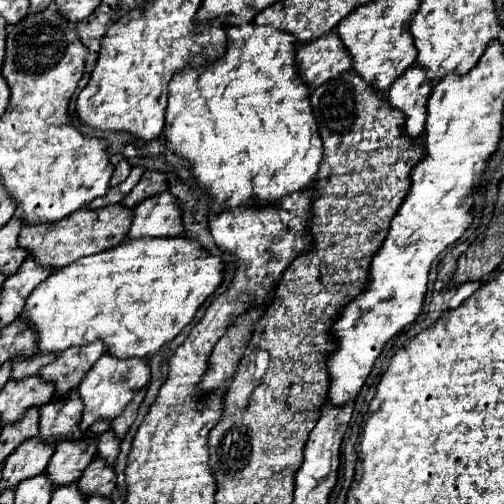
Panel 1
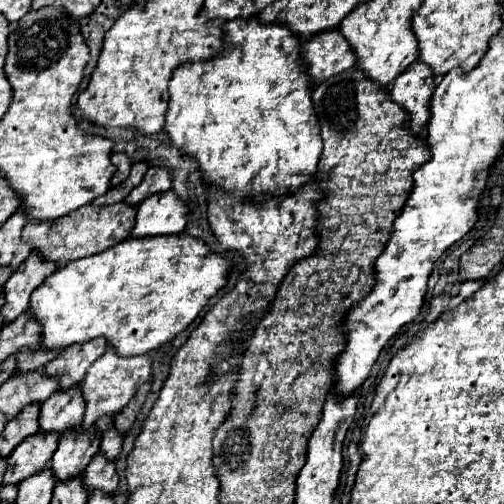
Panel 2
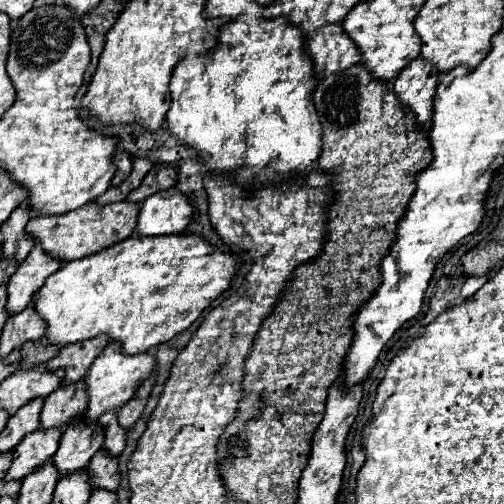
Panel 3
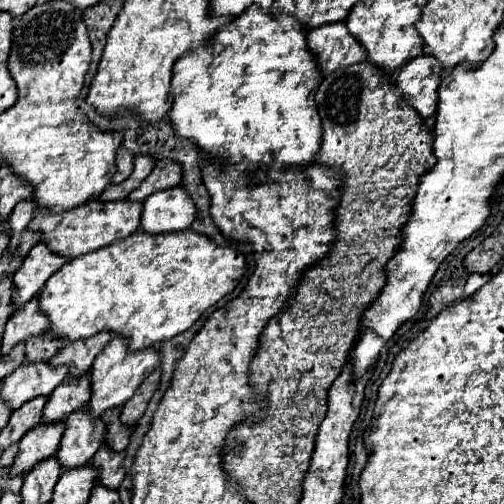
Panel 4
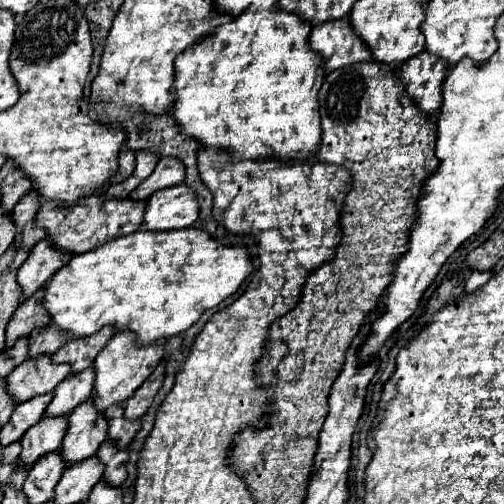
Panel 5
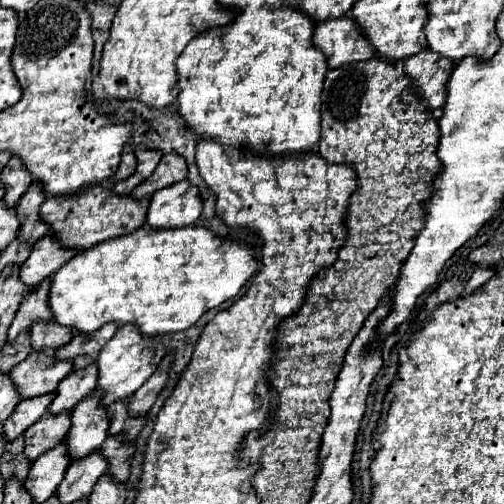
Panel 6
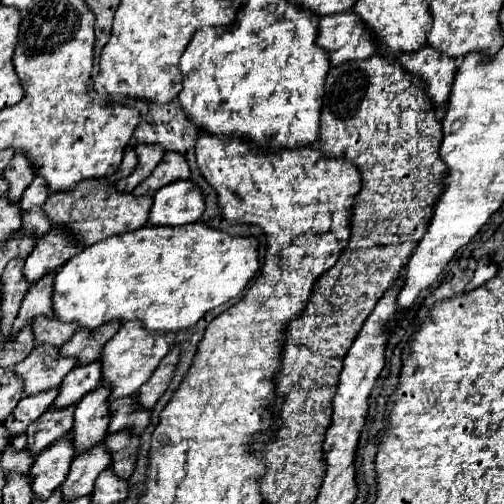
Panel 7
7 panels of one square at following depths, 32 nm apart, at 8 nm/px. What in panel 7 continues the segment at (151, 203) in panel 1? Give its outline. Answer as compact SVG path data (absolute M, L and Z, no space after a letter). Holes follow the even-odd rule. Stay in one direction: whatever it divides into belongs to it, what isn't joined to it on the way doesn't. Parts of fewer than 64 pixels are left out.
M176 180L168 188L154 194L150 224L154 226L182 226L196 222L204 212L204 194L192 180Z

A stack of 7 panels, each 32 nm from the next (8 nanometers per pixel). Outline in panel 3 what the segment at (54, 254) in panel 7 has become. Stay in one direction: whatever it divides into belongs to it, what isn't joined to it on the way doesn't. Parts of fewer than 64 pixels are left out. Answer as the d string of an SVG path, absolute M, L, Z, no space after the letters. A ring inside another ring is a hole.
M32 248L8 282L8 314L14 316L30 304L32 296L42 288L46 278L60 268L60 260L48 260L40 248Z

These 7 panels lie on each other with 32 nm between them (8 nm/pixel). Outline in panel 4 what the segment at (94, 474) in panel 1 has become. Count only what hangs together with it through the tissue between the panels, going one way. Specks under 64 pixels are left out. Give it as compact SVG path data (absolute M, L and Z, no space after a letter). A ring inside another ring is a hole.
M106 442L98 448L94 460L94 466L100 470L100 478L98 484L106 486L106 488L118 488L120 482L124 480L126 472L122 468L122 460L124 460L124 452L114 452Z

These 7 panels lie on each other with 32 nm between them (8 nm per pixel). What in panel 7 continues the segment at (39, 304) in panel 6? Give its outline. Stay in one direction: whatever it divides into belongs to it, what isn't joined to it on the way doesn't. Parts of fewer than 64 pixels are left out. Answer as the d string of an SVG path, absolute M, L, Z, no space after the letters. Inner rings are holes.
M44 276L44 280L40 280L40 284L32 284L32 288L26 292L20 314L14 320L12 334L20 332L20 328L24 328L30 320L34 320L40 314L44 314L48 318L54 316L54 312L52 312L52 280L54 280L54 276Z

